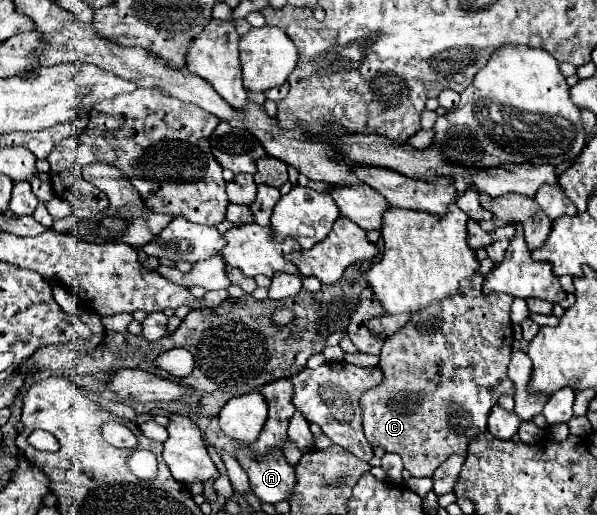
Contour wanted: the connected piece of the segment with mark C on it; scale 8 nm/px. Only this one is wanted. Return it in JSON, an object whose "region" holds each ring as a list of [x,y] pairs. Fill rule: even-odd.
{"region":[[[475,276],[473,280],[463,280],[459,292],[443,302],[433,302],[429,308],[423,308],[421,312],[413,314],[411,320],[393,336],[389,336],[383,344],[381,350],[381,360],[379,360],[379,368],[385,376],[385,380],[371,390],[365,390],[361,396],[361,414],[363,414],[363,430],[365,436],[369,438],[369,442],[373,446],[383,448],[385,452],[395,452],[403,458],[403,466],[415,476],[415,478],[425,478],[425,476],[433,476],[433,472],[451,456],[451,454],[467,454],[467,444],[469,440],[477,438],[481,432],[487,430],[487,416],[491,412],[491,408],[497,404],[499,396],[507,394],[507,396],[515,396],[515,386],[511,382],[511,378],[507,376],[507,366],[509,366],[509,358],[511,358],[511,342],[513,342],[513,328],[511,328],[511,320],[509,320],[509,308],[513,298],[509,294],[491,294],[485,296],[481,292],[481,284],[483,284],[483,276]]]}

